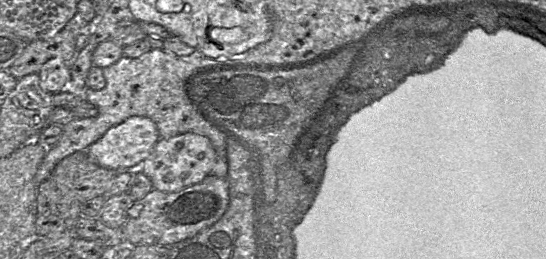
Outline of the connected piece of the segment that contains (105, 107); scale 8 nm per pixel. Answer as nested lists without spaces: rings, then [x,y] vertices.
[[[162,48],[150,49],[138,58],[122,56],[114,64],[102,68],[105,87],[101,90],[86,88],[82,91],[83,98],[97,107],[98,115],[74,119],[63,126],[60,139],[53,146],[47,147],[46,155],[36,172],[37,187],[50,177],[55,166],[62,159],[75,152],[86,151],[108,129],[132,116],[151,119],[156,124],[161,139],[183,133],[194,133],[208,138],[215,151],[212,174],[226,178],[228,173],[226,134],[203,119],[184,92],[185,82],[195,70],[219,63],[220,60],[208,58],[196,51],[188,56],[176,56]]]

